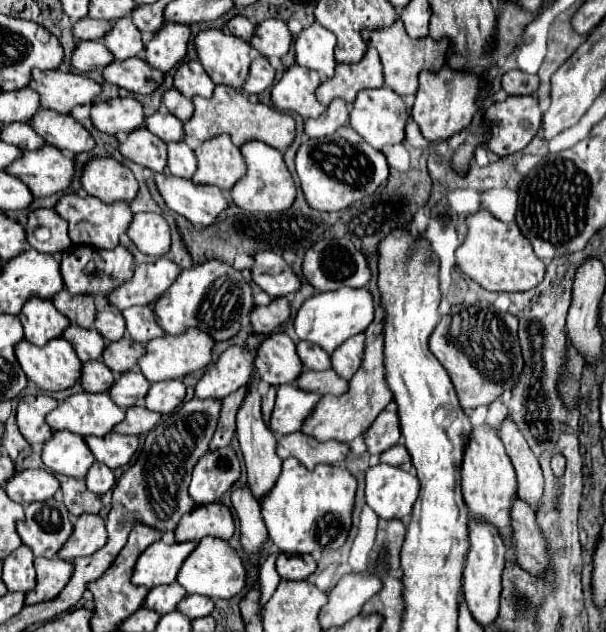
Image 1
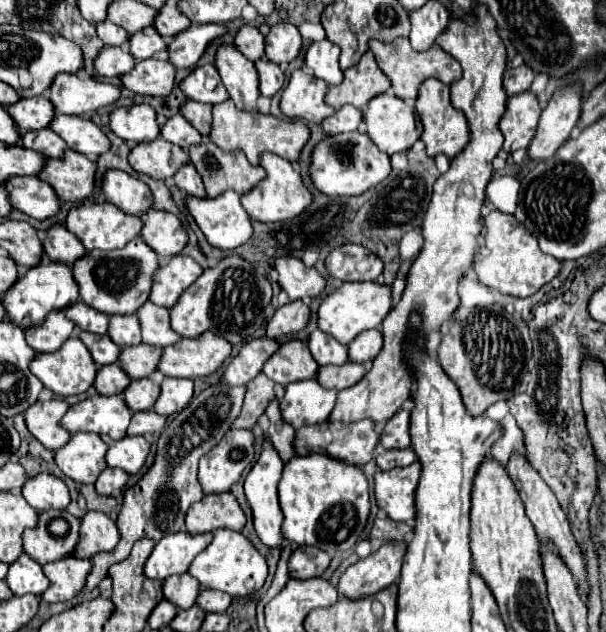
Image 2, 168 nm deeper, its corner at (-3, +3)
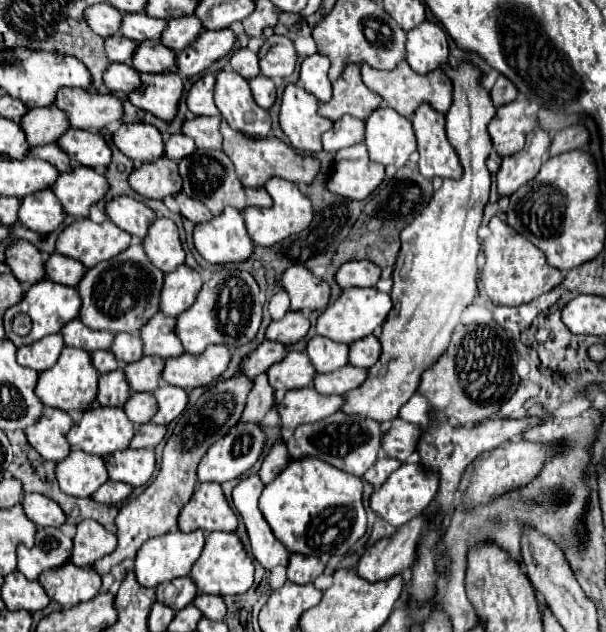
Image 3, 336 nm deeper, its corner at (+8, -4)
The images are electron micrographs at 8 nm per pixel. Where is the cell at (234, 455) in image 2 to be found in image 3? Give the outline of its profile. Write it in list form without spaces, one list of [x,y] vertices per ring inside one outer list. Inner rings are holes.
[[[236,424],[232,426],[232,430],[220,438],[216,444],[212,444],[212,448],[208,448],[208,452],[204,454],[204,458],[198,464],[198,482],[226,482],[226,480],[234,480],[238,476],[242,476],[262,454],[264,448],[264,432],[260,428],[260,424]]]

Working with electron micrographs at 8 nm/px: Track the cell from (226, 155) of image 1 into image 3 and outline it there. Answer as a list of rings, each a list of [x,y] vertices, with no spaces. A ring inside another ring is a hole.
[[[194,150],[190,156],[180,160],[180,176],[184,180],[184,192],[200,200],[212,214],[220,214],[224,206],[244,210],[246,206],[270,206],[272,198],[266,190],[248,190],[234,174],[234,166],[224,152],[218,150]]]

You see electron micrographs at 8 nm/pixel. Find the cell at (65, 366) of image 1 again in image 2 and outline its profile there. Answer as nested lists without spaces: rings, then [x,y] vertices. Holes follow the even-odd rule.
[[[71,337],[71,339],[67,339],[67,343],[63,343],[63,347],[59,351],[55,351],[51,355],[37,355],[31,363],[31,371],[55,395],[69,397],[69,395],[85,393],[93,385],[95,375],[97,375],[97,365],[89,353],[89,349],[83,345],[83,341],[79,337]]]

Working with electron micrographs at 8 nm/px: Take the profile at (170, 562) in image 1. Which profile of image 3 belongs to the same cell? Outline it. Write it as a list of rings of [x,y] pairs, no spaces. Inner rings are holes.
[[[196,530],[190,534],[184,532],[168,532],[164,536],[158,538],[150,538],[140,552],[136,554],[136,564],[134,564],[134,572],[136,572],[136,580],[140,582],[140,586],[148,586],[148,588],[156,588],[162,582],[180,578],[180,576],[188,576],[192,564],[196,562],[196,558],[200,556],[204,548],[204,532]]]

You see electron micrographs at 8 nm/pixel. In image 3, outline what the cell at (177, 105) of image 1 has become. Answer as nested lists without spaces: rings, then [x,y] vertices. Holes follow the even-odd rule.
[[[194,116],[184,120],[182,132],[190,136],[200,150],[220,150],[220,116]]]

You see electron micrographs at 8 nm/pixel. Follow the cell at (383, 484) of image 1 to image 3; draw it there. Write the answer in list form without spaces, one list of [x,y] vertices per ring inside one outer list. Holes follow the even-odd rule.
[[[404,462],[394,474],[390,474],[390,478],[382,486],[374,488],[374,492],[370,496],[370,508],[374,514],[378,514],[390,526],[400,528],[400,526],[408,524],[412,518],[420,516],[430,506],[430,502],[436,496],[436,490],[438,490],[436,474],[424,472],[420,464]]]

